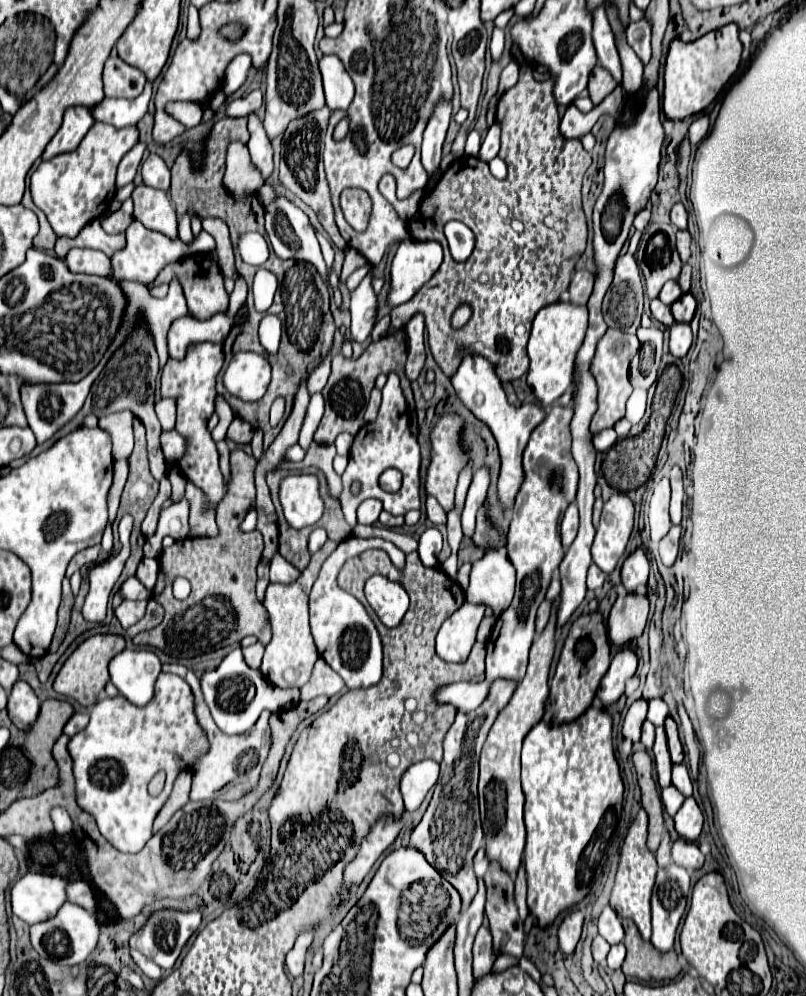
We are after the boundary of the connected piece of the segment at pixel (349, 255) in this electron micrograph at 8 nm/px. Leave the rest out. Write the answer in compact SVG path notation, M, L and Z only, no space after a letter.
M347 247L344 253L344 263L339 277L340 282L345 282L349 275L351 275L357 268L360 268L367 263L365 257L351 247Z

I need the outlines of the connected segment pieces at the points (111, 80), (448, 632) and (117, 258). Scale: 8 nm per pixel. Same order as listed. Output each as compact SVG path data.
M113 54L105 62L103 82L107 98L137 98L143 92L145 74Z
M463 604L457 612L453 612L439 628L437 634L437 654L445 662L465 662L473 644L477 628L483 620L485 606Z
M133 220L125 234L127 234L127 246L123 250L119 250L111 258L115 280L117 278L127 278L127 280L141 280L145 284L145 282L153 280L153 278L157 278L157 274L159 274L161 266L165 266L165 262L173 262L173 258L183 258L183 256L191 256L192 254L207 253L215 248L214 238L211 238L205 230L201 230L199 236L195 236L191 244L185 244L179 238L173 240L173 238L161 234L161 232L147 230L139 220Z

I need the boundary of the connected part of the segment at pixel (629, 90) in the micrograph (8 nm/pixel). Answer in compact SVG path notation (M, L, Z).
M609 20L609 24L613 26L613 34L615 34L615 40L617 40L617 50L619 50L619 56L621 56L621 66L623 66L623 90L625 90L625 96L633 96L639 88L641 88L641 78L643 78L643 66L641 66L641 60L633 54L633 48L627 44L625 40L625 32L623 32L623 26L619 24L619 20Z

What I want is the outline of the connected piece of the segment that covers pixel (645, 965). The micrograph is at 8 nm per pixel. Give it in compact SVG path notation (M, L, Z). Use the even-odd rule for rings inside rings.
M623 920L625 928L625 948L627 958L623 964L623 974L639 980L671 980L681 972L677 964L677 954L661 954L651 942L645 942L631 920ZM673 966L673 968L671 968Z

